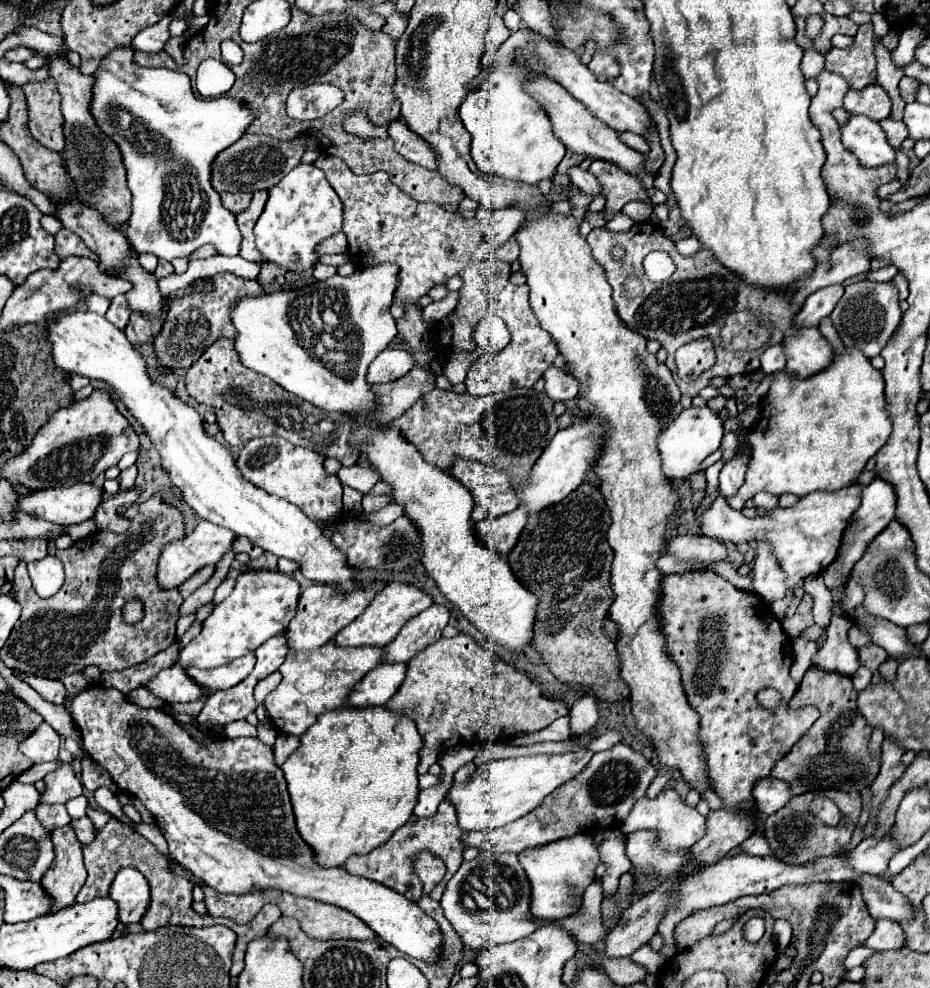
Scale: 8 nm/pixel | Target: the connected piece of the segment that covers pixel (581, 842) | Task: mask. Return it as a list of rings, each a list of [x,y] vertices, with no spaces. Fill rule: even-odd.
[[[574,834],[540,848],[528,848],[520,852],[518,858],[532,884],[532,914],[536,918],[550,920],[558,920],[576,912],[576,908],[570,906],[572,892],[584,894],[588,884],[594,882],[594,870],[600,864],[598,848],[588,834]]]

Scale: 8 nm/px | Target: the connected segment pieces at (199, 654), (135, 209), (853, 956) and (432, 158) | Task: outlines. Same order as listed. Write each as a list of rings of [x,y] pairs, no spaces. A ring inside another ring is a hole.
[[[274,570],[242,572],[236,578],[232,594],[214,606],[212,614],[202,622],[202,632],[182,649],[178,663],[183,668],[214,669],[254,652],[268,638],[278,636],[278,632],[288,628],[288,622],[296,616],[298,600],[300,586],[292,576]]]
[[[118,48],[110,52],[100,68],[94,72],[96,78],[96,96],[92,100],[92,116],[100,124],[102,132],[112,136],[116,144],[120,144],[124,166],[128,172],[128,188],[132,190],[132,216],[128,220],[128,228],[124,236],[128,238],[132,250],[136,254],[154,254],[166,262],[174,258],[184,258],[194,252],[198,246],[212,244],[224,256],[238,256],[240,252],[240,230],[236,228],[236,216],[222,206],[220,194],[210,184],[210,164],[218,152],[234,144],[242,138],[246,128],[256,120],[256,112],[242,104],[240,100],[220,96],[220,98],[196,98],[190,80],[184,74],[166,68],[140,68],[132,62],[134,50]],[[108,108],[128,110],[134,120],[138,120],[146,132],[158,136],[154,152],[138,152],[124,136],[120,136],[118,128],[112,126],[108,118]]]
[[[858,946],[858,948],[854,948],[850,954],[848,954],[848,960],[846,960],[846,968],[848,970],[852,970],[852,968],[856,968],[856,966],[860,966],[866,958],[870,958],[870,954],[874,954],[876,950],[872,950],[872,948],[868,948],[868,946]]]
[[[392,122],[388,134],[396,144],[396,152],[402,152],[404,158],[428,170],[438,170],[438,156],[434,148],[416,132],[412,132],[404,122]]]

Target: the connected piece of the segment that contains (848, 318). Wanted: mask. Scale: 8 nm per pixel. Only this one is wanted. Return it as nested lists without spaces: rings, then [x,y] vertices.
[[[862,280],[856,284],[846,286],[844,296],[836,304],[834,312],[830,314],[832,322],[846,346],[854,346],[862,350],[868,358],[874,358],[882,352],[882,348],[890,342],[890,338],[896,334],[902,322],[902,312],[898,306],[898,296],[896,288],[892,288],[890,282],[872,282],[872,280]]]

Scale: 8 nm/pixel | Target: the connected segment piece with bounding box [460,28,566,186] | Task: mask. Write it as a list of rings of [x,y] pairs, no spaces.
[[[522,28],[510,34],[510,38],[498,48],[490,74],[480,84],[476,82],[470,86],[464,104],[460,104],[460,118],[464,118],[464,128],[472,138],[470,154],[482,172],[532,186],[540,180],[554,178],[566,148],[554,136],[548,114],[524,92],[524,80],[530,74],[542,72],[544,68],[534,54],[528,30]]]

